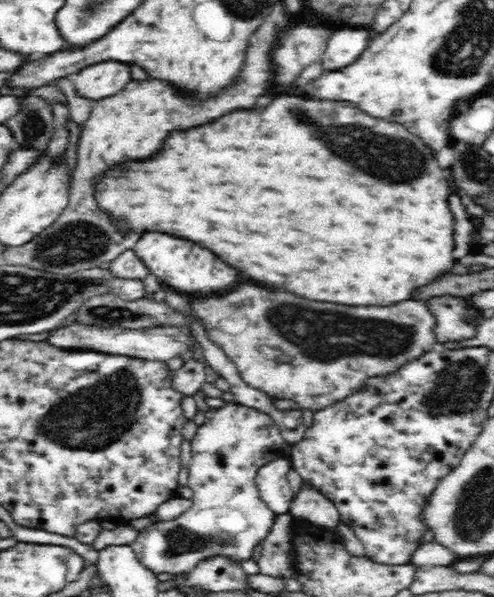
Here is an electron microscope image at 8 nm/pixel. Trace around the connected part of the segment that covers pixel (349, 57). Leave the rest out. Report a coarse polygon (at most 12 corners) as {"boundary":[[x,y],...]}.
{"boundary":[[366,27],[337,29],[320,59],[324,71],[352,64],[368,46]]}

